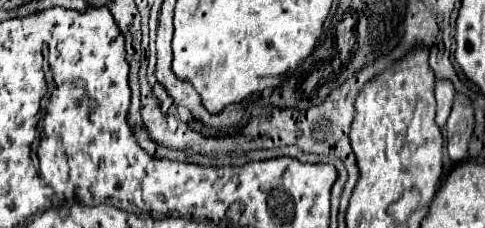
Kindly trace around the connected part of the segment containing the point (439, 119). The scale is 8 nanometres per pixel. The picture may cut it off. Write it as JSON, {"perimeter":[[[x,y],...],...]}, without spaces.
{"perimeter":[[[438,80],[436,82],[436,102],[438,102],[438,112],[436,112],[436,124],[442,128],[448,120],[452,102],[454,102],[456,90],[450,80]]]}

